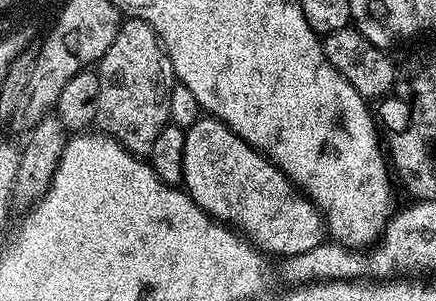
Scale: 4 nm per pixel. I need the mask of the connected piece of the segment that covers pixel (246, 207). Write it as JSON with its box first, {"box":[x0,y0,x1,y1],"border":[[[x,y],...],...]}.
{"box":[183,116,326,256],"border":[[[202,116],[198,122],[185,130],[183,189],[204,214],[218,223],[236,228],[266,255],[292,256],[311,252],[311,248],[326,241],[325,222],[312,202],[293,185],[293,181],[272,160],[266,158],[254,146],[248,146],[231,127],[223,125],[218,118]]]}

